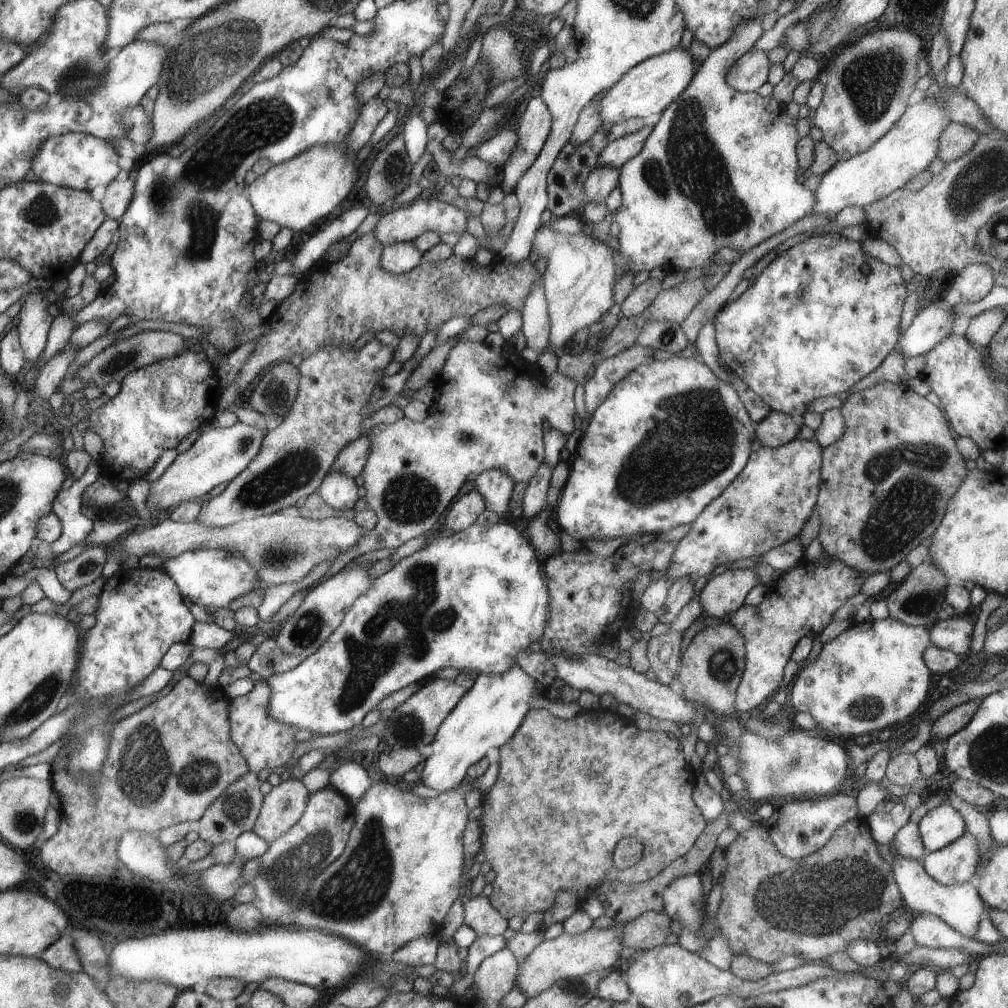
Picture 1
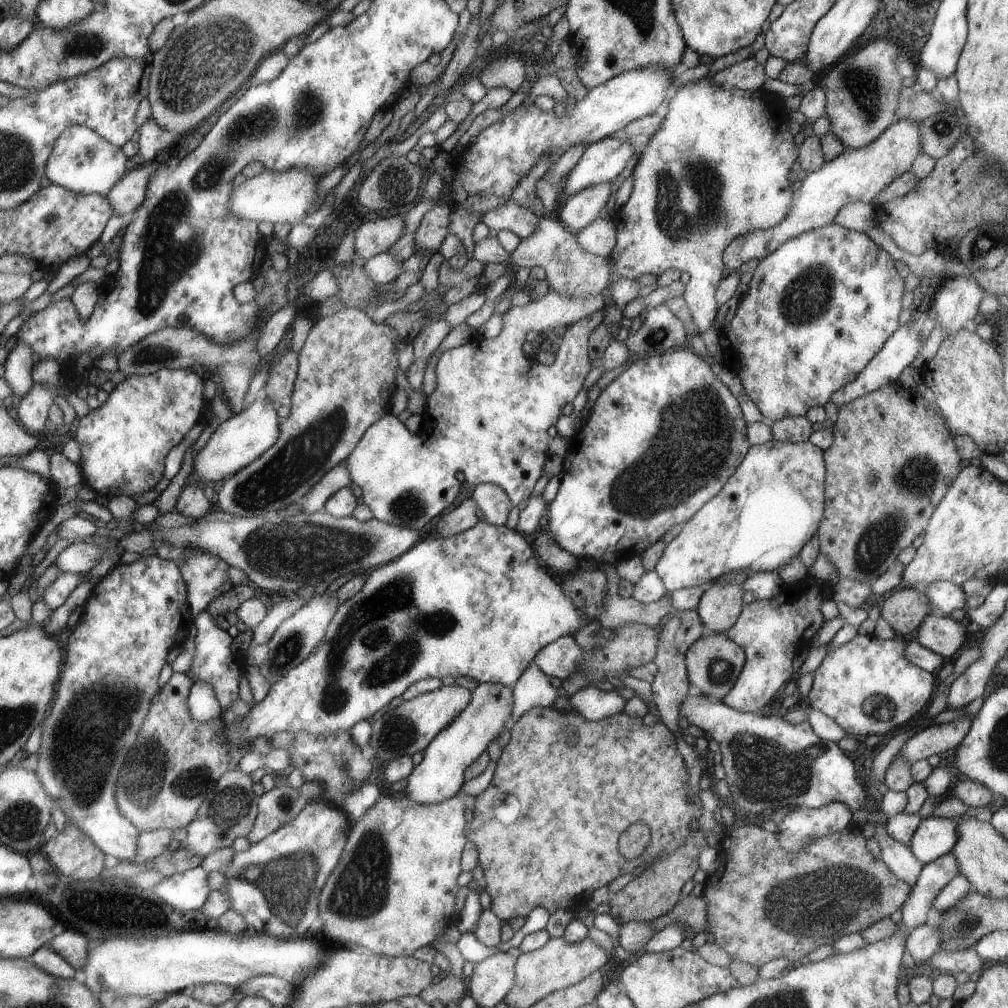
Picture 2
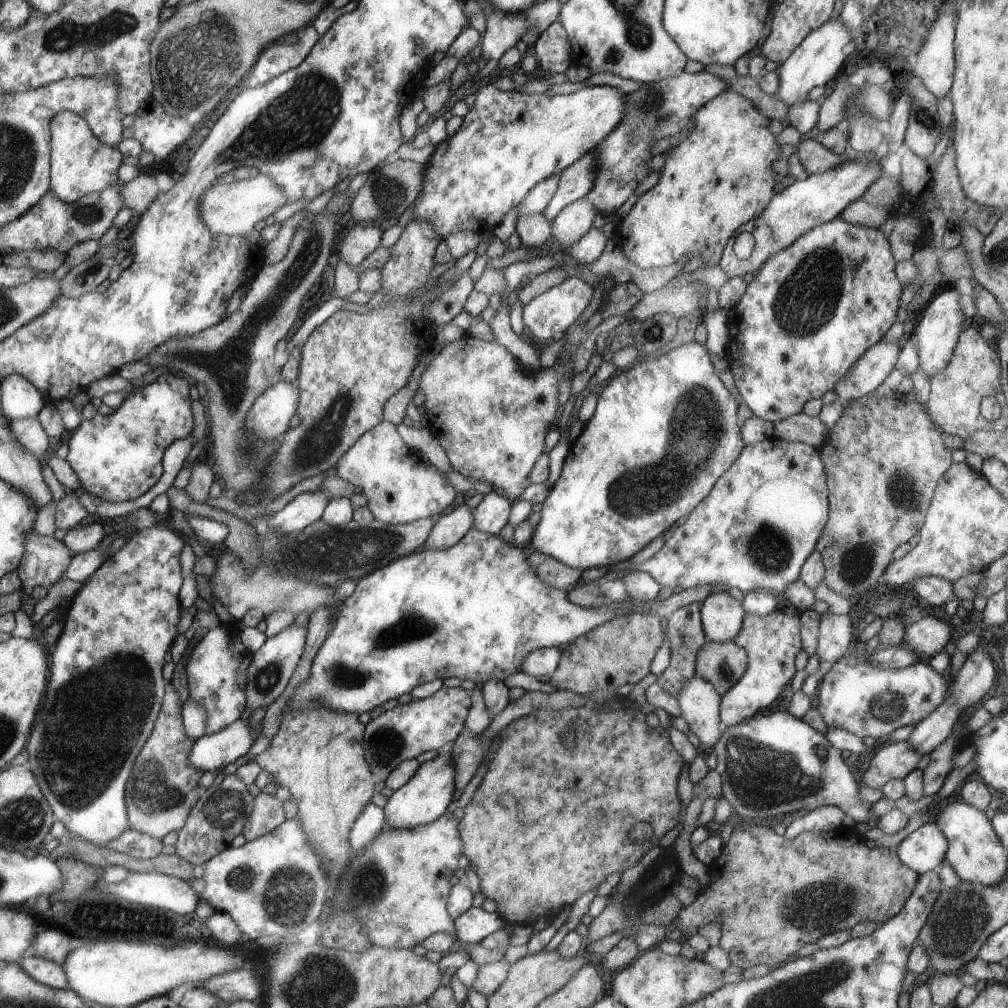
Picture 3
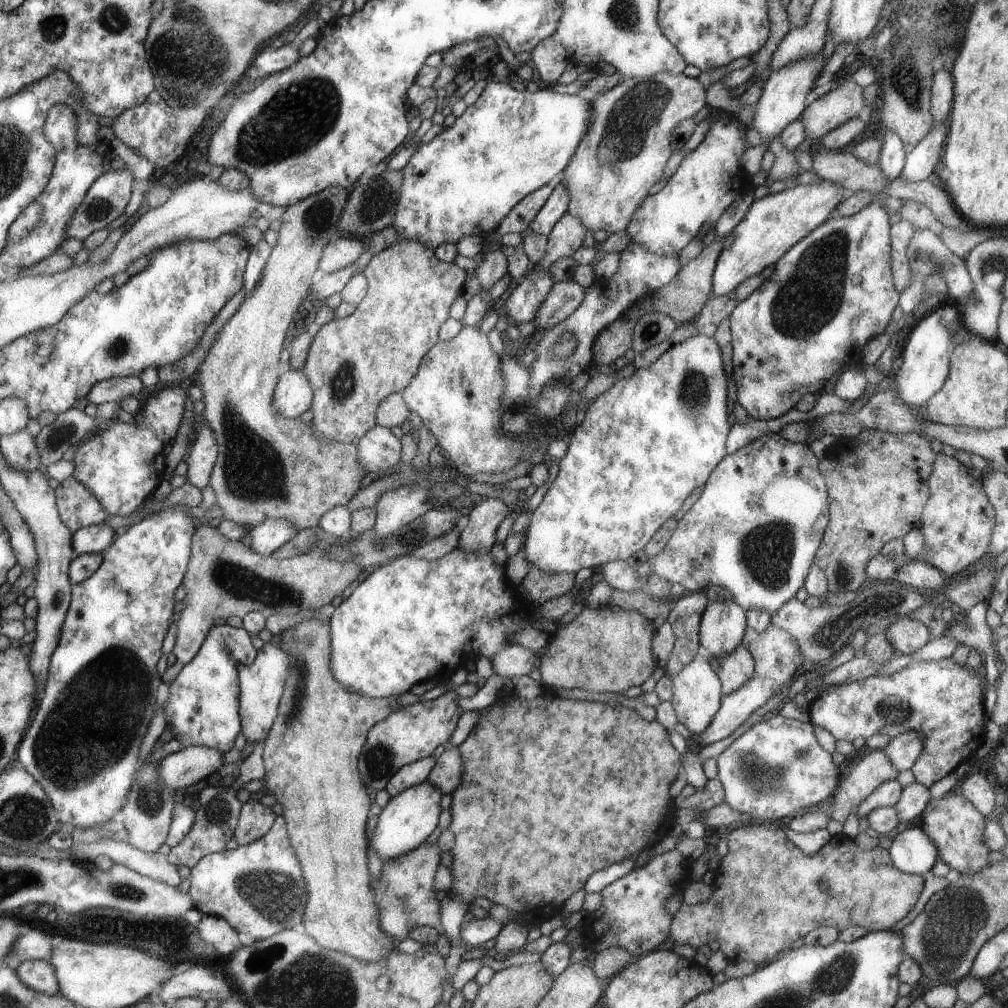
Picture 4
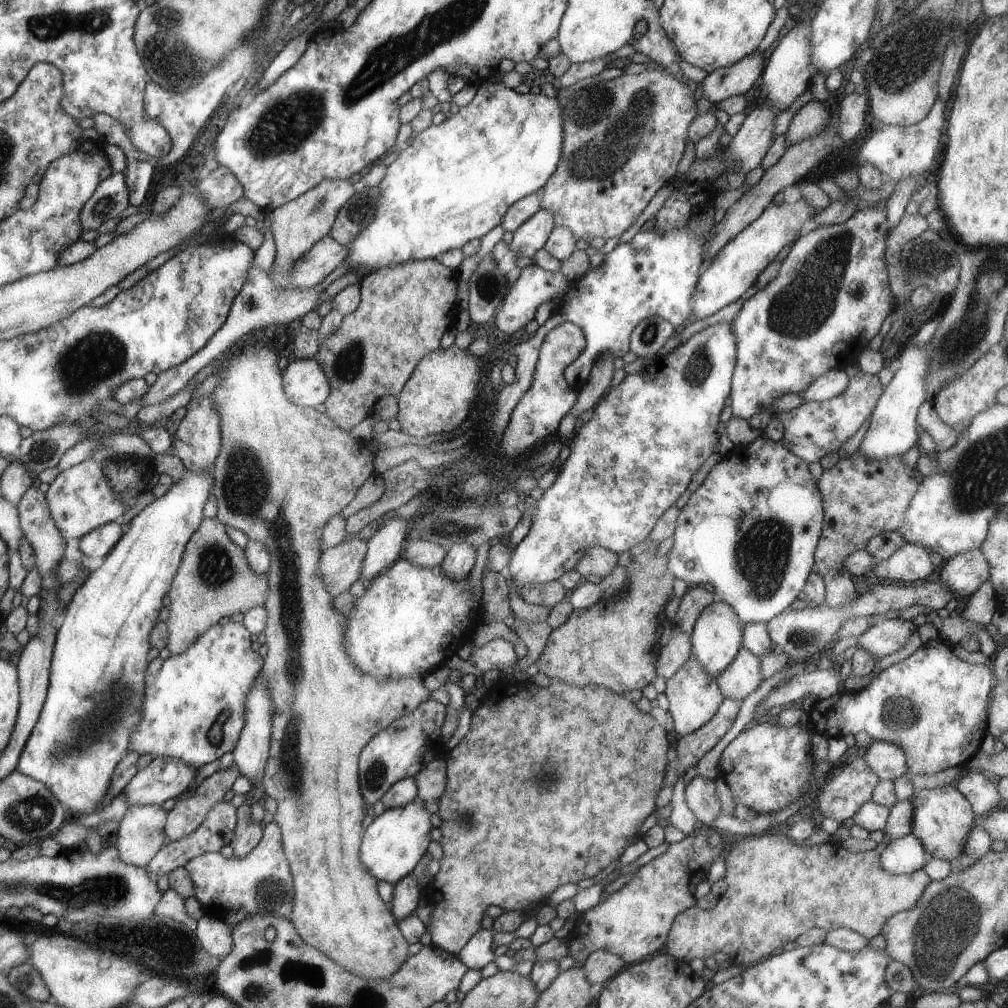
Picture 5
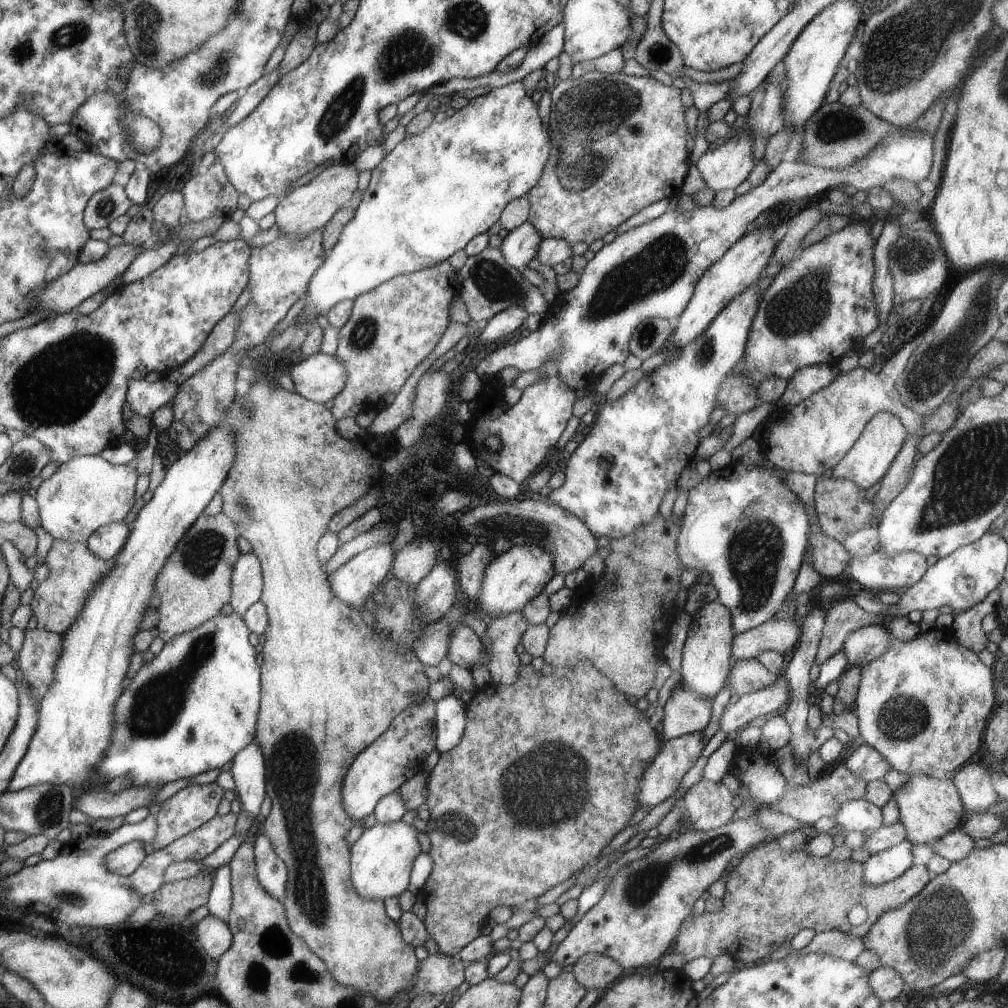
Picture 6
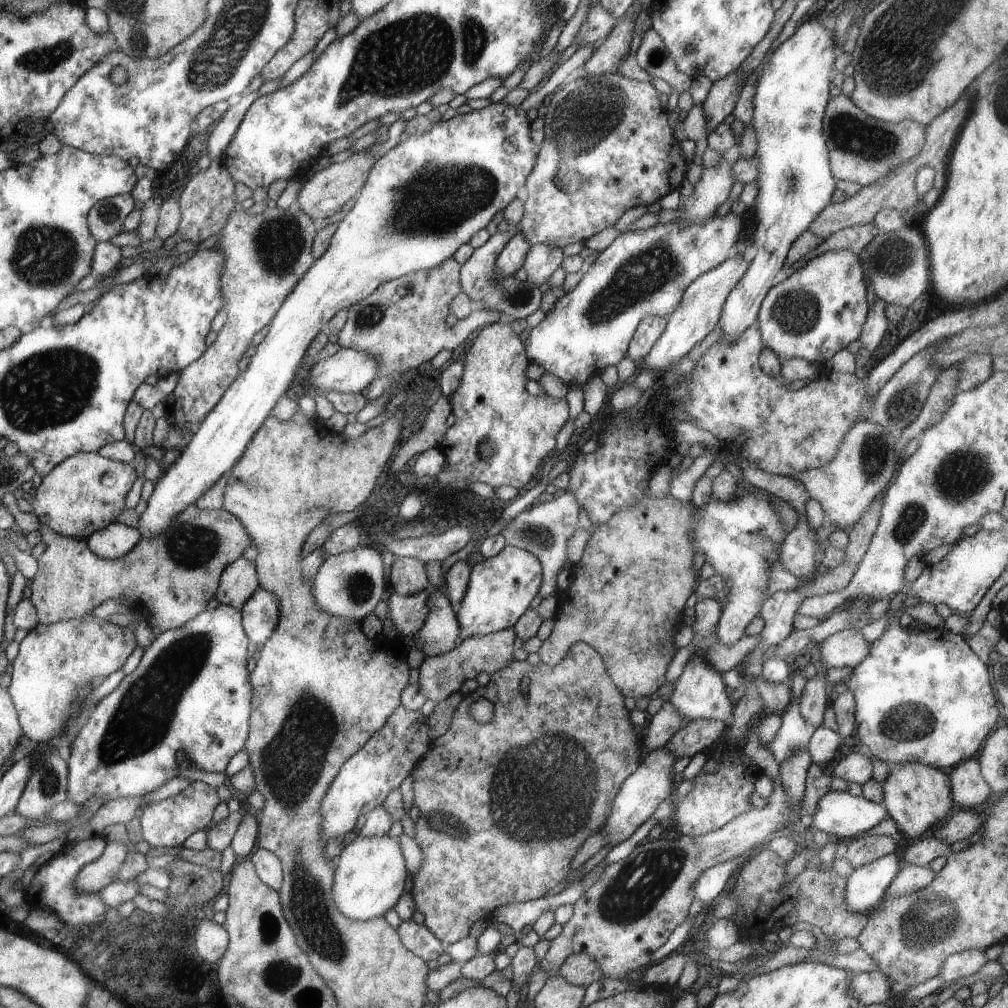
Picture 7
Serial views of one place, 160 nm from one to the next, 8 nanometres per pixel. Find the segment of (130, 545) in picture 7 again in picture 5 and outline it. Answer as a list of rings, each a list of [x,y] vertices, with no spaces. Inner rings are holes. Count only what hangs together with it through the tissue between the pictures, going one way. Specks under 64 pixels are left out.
[[[111,522],[107,525],[99,526],[92,530],[91,533],[85,534],[79,538],[79,549],[84,556],[94,558],[104,558],[114,545],[122,538],[124,530],[120,527],[120,523]]]

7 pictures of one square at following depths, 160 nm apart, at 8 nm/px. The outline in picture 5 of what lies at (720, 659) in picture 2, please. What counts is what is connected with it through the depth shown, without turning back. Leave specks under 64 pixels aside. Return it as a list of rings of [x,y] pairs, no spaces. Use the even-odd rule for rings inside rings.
[[[745,646],[721,673],[715,676],[719,691],[724,698],[742,701],[759,688],[764,680],[762,659]]]

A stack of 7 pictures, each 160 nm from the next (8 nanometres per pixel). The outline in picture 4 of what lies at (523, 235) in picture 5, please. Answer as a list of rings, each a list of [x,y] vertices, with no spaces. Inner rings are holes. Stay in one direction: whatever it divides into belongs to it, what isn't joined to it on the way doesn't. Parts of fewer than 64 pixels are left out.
[[[555,181],[552,194],[550,194],[549,199],[538,211],[536,218],[526,231],[548,236],[553,224],[556,224],[556,221],[567,212],[570,199],[566,186]]]

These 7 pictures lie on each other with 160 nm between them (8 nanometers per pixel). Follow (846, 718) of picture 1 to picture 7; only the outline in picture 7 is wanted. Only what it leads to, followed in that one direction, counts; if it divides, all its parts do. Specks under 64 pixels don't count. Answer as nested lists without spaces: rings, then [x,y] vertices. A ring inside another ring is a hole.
[[[888,610],[886,614],[890,618],[890,626],[885,634],[874,642],[871,646],[871,654],[862,661],[845,679],[847,688],[853,692],[856,699],[855,719],[856,732],[860,738],[863,748],[868,755],[876,761],[882,761],[890,767],[902,767],[908,763],[918,763],[934,767],[938,770],[944,768],[952,768],[962,761],[972,759],[976,752],[983,745],[984,738],[988,736],[1002,722],[1002,712],[1000,705],[995,698],[995,694],[991,685],[990,666],[984,662],[969,646],[966,639],[962,635],[951,633],[947,628],[931,627],[927,631],[912,630],[904,628],[900,625],[899,619],[893,616]]]

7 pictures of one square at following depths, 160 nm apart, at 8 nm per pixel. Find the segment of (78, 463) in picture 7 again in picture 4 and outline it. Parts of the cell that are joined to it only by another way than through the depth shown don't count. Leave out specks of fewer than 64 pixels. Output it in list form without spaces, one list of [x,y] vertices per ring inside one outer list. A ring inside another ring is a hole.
[[[73,476],[63,480],[55,489],[59,514],[74,534],[77,530],[104,523],[106,511],[102,503]]]

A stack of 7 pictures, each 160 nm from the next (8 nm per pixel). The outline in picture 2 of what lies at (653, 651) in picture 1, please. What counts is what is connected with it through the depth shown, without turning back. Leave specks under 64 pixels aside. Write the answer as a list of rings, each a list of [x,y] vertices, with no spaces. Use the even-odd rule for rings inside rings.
[[[676,611],[669,615],[668,622],[660,628],[659,646],[656,649],[653,662],[658,672],[651,682],[654,704],[660,714],[661,721],[676,735],[683,735],[678,728],[678,719],[681,714],[681,702],[688,696],[687,668],[685,654],[687,648],[707,633],[704,624],[696,611]]]

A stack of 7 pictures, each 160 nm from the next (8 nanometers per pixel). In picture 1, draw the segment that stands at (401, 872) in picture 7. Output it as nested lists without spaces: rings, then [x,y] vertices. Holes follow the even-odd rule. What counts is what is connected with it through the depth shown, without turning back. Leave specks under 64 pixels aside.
[[[518,664],[501,673],[478,674],[475,684],[435,734],[432,754],[424,762],[420,780],[440,793],[462,784],[466,770],[484,760],[490,748],[506,745],[532,709],[546,709],[561,719],[571,719],[581,712],[577,701],[566,704],[548,699],[539,684]]]

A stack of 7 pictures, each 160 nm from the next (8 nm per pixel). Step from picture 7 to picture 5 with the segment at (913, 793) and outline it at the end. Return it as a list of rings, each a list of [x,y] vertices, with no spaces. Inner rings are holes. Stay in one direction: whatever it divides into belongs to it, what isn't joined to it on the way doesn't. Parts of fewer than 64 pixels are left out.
[[[954,784],[932,790],[917,789],[908,799],[914,807],[911,833],[920,839],[933,858],[956,861],[963,853],[968,835],[974,828],[975,812],[968,799]]]

